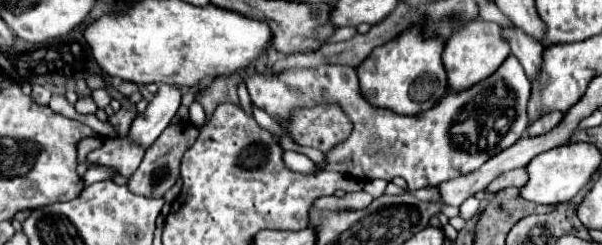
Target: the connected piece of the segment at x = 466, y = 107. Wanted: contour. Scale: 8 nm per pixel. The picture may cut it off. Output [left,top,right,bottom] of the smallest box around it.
[244,56,532,190]

